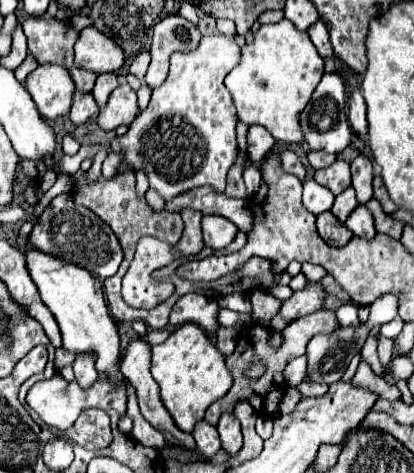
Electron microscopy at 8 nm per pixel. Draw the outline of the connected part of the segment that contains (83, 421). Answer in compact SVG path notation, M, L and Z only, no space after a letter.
M88 409L78 417L78 425L70 431L52 431L54 435L62 435L74 441L80 447L88 447L90 451L104 449L112 443L110 419L102 409Z

